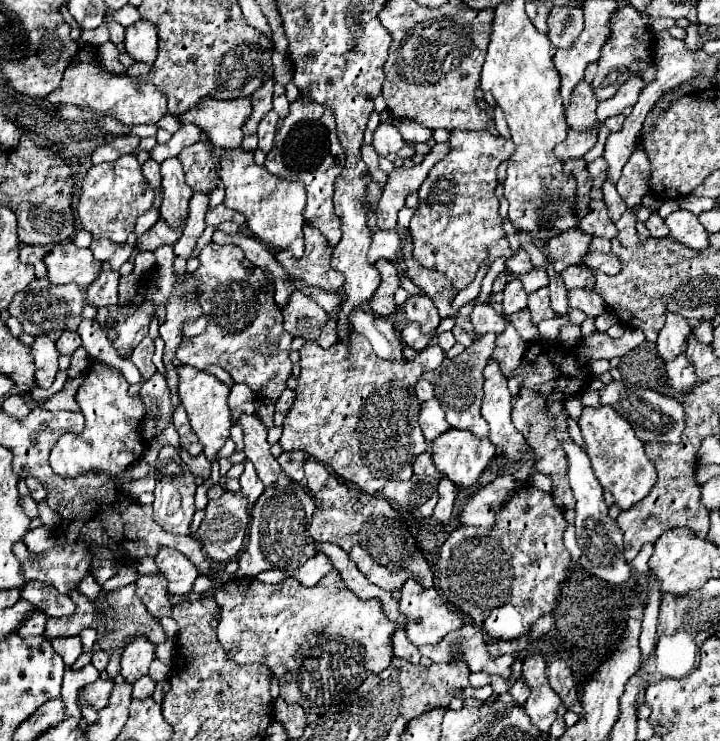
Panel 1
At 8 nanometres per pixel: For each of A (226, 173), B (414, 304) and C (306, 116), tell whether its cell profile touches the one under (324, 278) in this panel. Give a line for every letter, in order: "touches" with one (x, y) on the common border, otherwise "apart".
A: touches (303, 242)
B: apart
C: touches (320, 233)

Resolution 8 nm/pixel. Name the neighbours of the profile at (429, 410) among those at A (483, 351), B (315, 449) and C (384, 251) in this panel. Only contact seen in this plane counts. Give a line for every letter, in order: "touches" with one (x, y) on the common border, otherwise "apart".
A: touches (443, 411)
B: touches (420, 426)
C: apart

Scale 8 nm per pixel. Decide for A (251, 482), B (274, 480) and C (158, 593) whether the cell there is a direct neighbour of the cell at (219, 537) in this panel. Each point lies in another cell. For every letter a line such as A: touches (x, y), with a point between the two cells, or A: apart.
A: touches (245, 500)
B: touches (245, 535)
C: apart

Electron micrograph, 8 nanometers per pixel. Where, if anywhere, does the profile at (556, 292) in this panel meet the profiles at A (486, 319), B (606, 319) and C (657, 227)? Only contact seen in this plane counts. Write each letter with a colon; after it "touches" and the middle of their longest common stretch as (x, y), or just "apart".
A: apart
B: apart
C: apart

